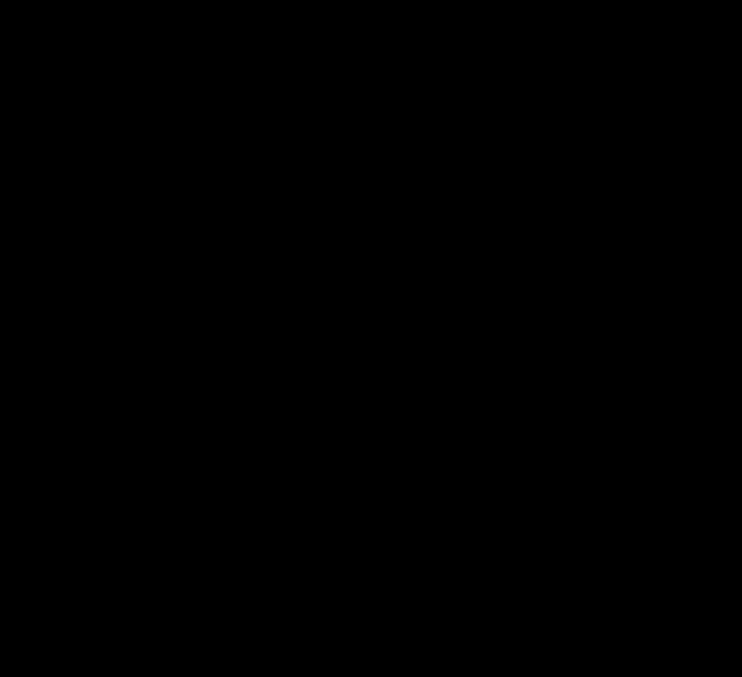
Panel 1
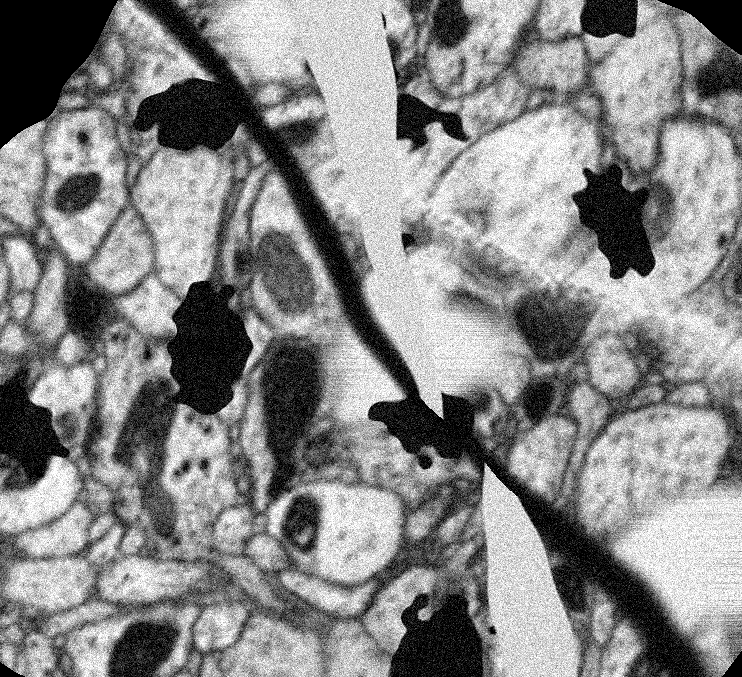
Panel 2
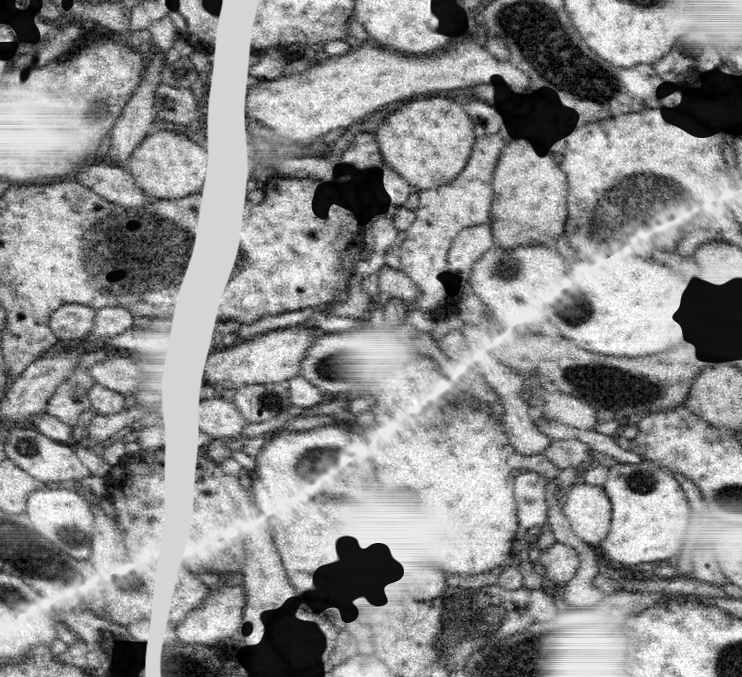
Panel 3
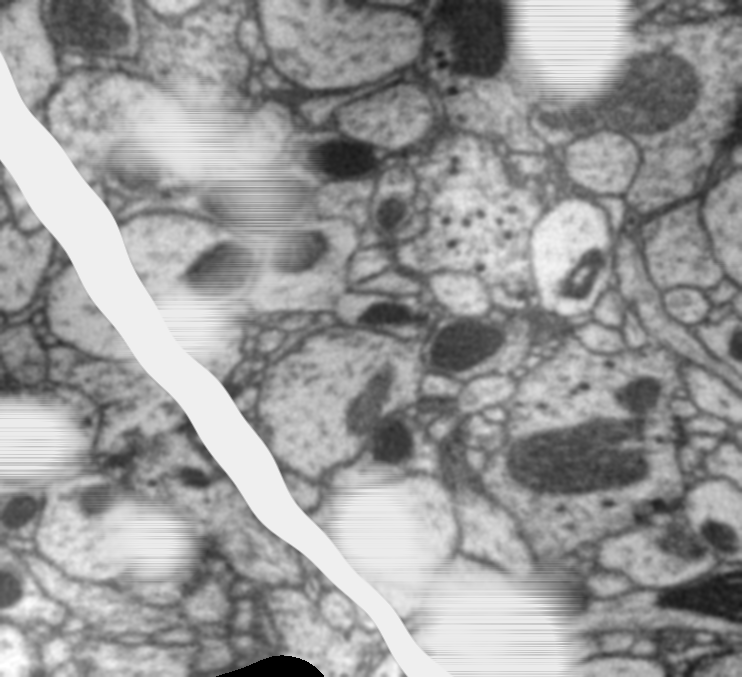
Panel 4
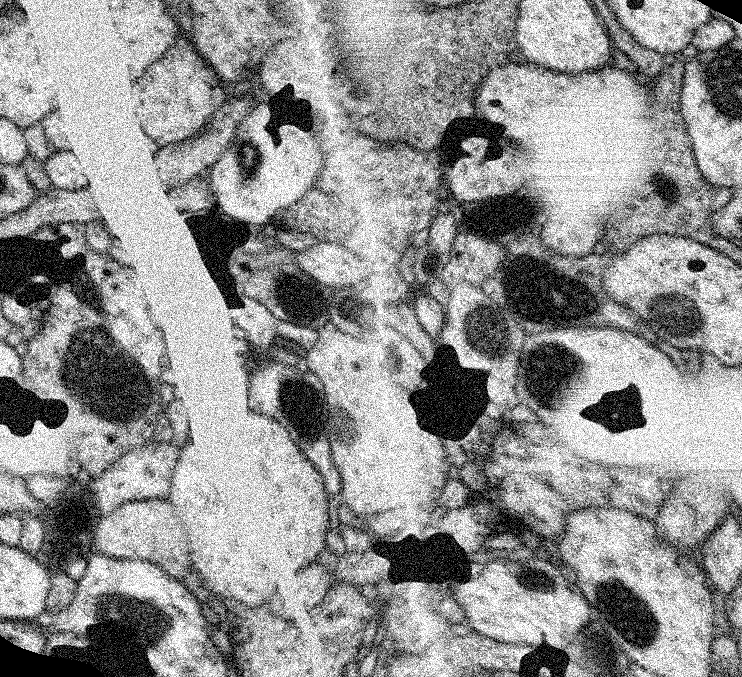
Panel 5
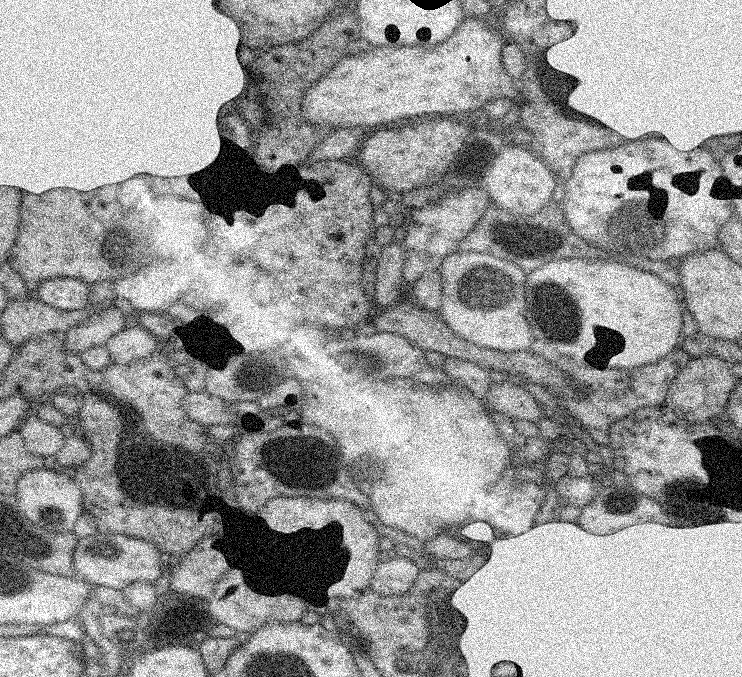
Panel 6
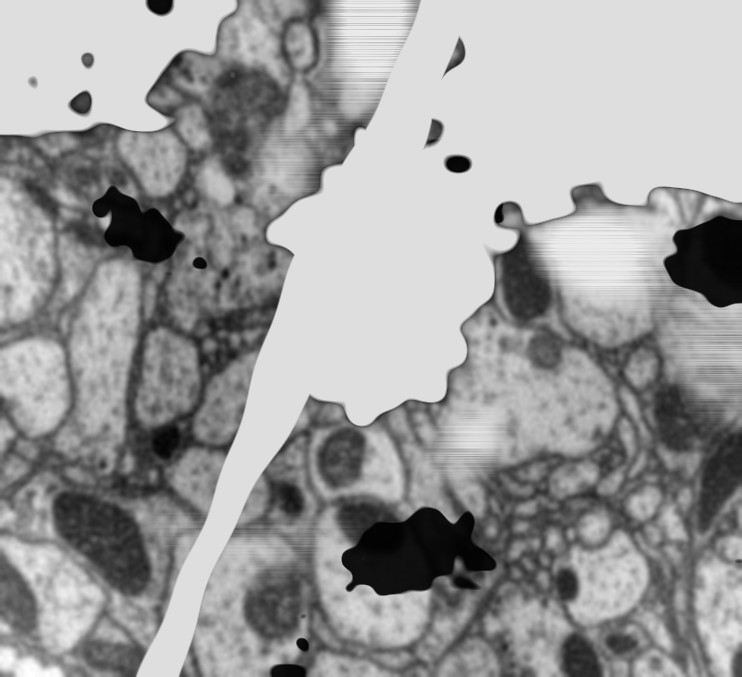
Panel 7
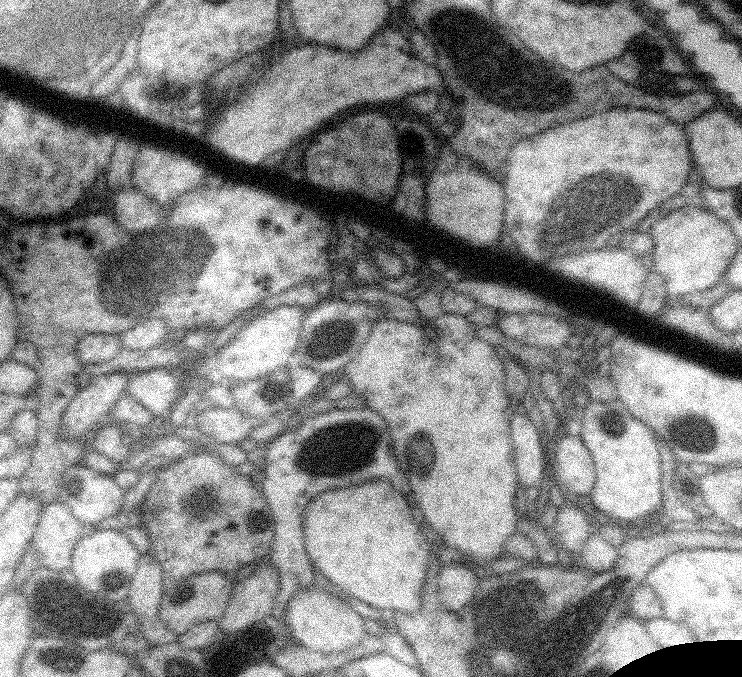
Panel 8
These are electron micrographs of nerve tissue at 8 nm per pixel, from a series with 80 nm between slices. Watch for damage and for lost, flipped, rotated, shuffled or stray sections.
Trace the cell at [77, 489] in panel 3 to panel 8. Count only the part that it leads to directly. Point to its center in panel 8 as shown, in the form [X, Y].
[144, 593]

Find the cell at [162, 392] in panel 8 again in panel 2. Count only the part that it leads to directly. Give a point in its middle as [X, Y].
[232, 526]

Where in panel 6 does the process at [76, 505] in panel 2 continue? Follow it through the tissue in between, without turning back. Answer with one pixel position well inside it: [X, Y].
[1, 466]

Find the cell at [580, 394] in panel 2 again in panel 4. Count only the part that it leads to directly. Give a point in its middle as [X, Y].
[318, 110]

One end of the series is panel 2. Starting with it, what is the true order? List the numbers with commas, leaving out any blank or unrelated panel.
2, 4, 5, 6, 7, 8, 3

